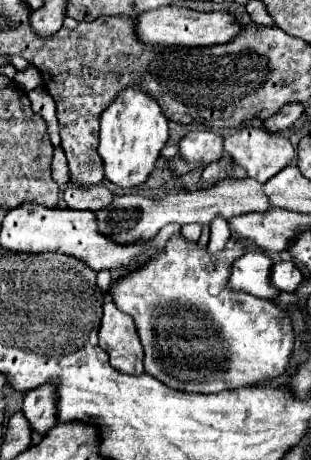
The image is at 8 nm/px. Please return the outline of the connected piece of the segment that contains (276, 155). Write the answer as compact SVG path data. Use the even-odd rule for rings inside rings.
M242 128L226 136L224 150L258 182L268 182L292 162L290 140L258 128Z

